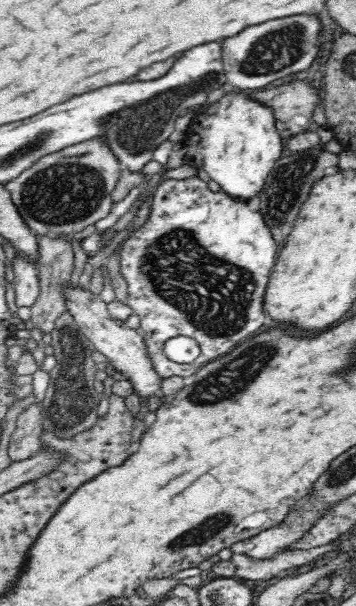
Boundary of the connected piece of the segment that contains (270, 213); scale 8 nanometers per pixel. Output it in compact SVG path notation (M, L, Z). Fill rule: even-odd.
M308 148L308 150L292 151L288 156L278 158L274 163L274 172L268 176L264 189L259 193L257 202L254 204L257 211L264 219L264 226L270 230L270 236L274 236L272 240L282 246L286 242L286 236L290 234L294 220L298 216L300 204L304 204L304 200L310 194L312 184L326 176L328 170L338 168L339 154L331 154L318 148Z

